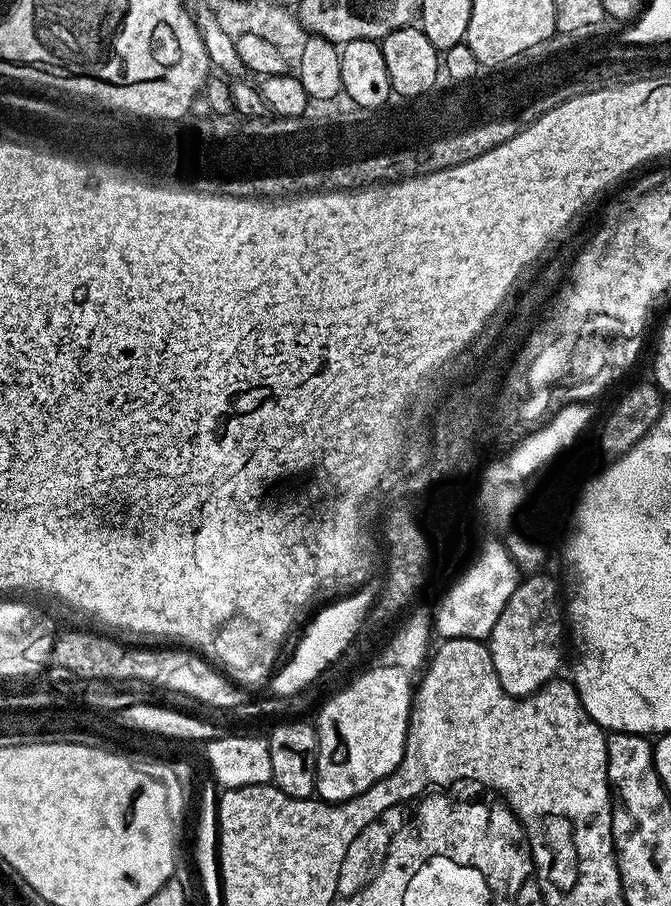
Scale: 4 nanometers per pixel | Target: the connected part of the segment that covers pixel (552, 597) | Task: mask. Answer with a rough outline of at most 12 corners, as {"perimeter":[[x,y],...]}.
{"perimeter":[[521,579],[486,641],[498,682],[531,696],[566,656],[562,592]]}

